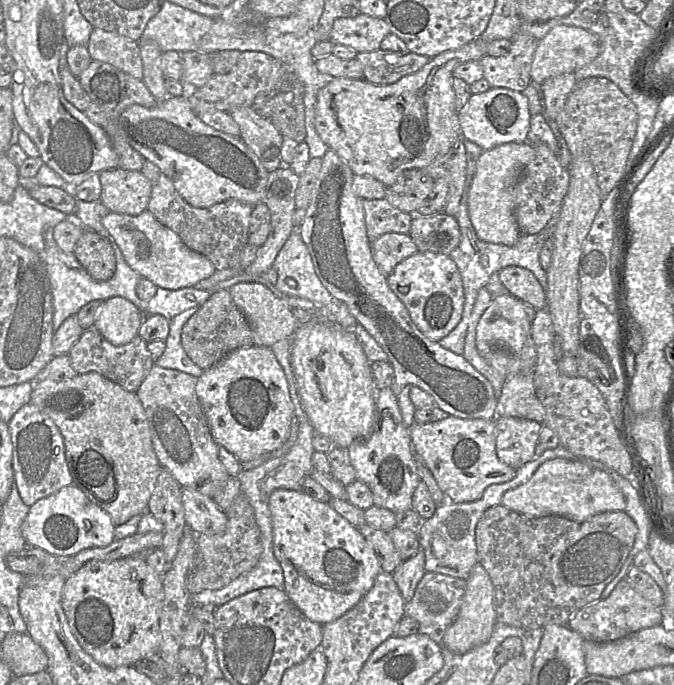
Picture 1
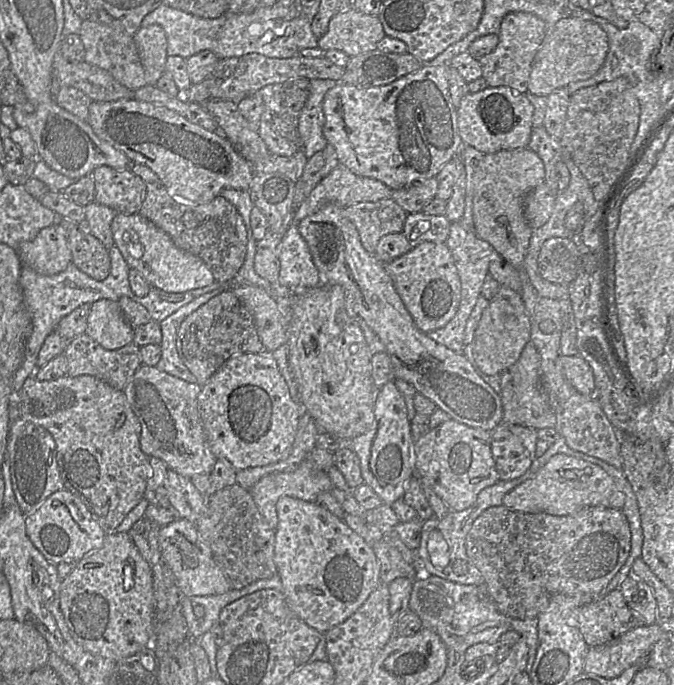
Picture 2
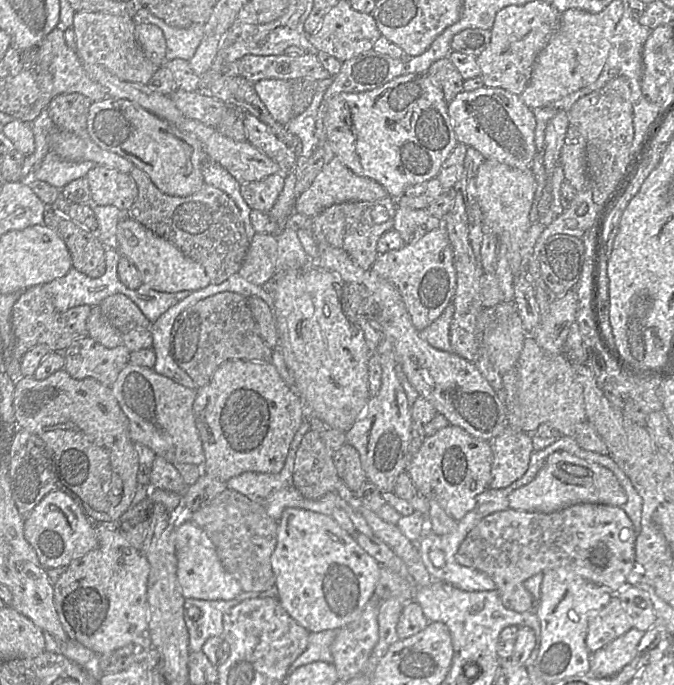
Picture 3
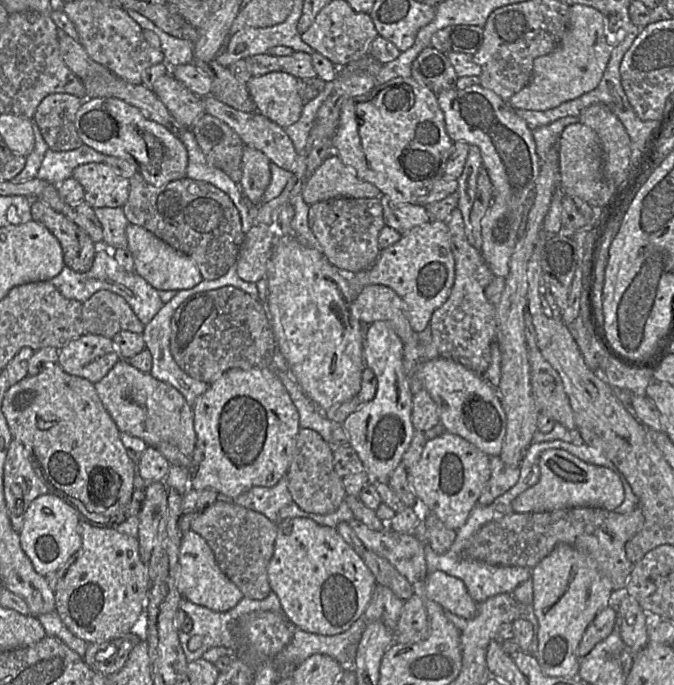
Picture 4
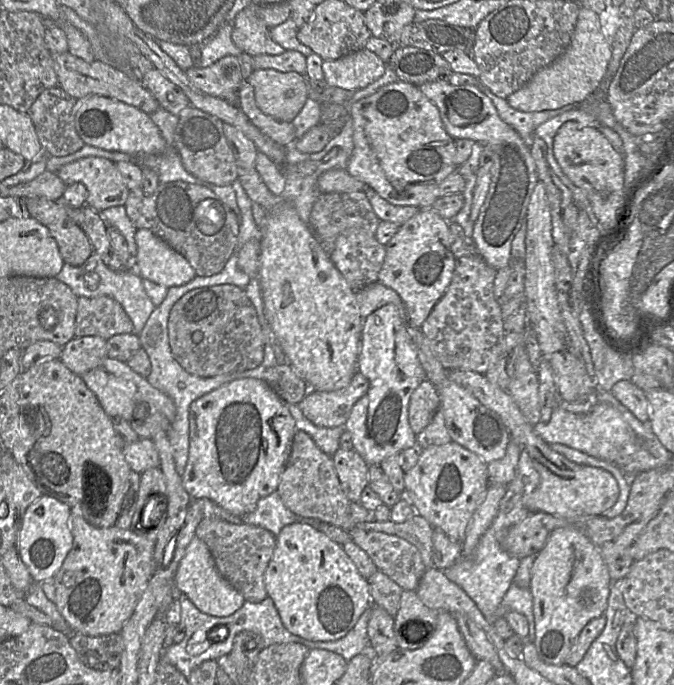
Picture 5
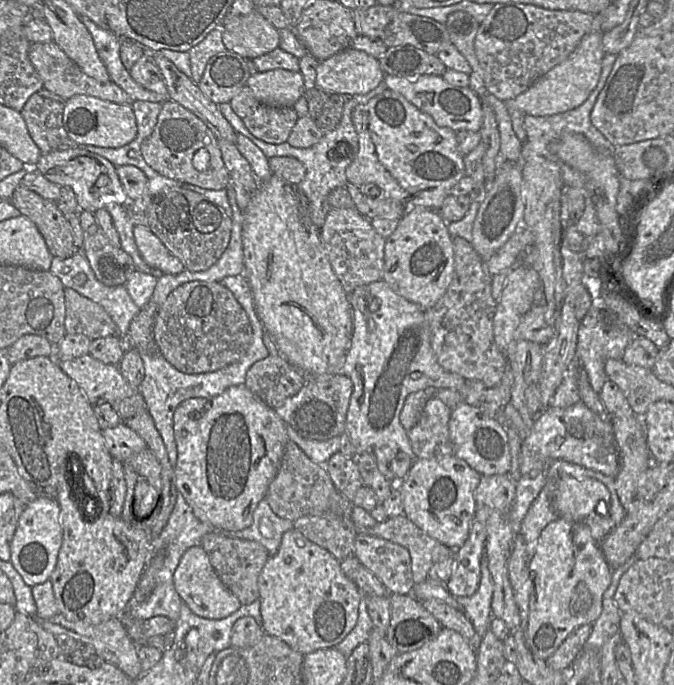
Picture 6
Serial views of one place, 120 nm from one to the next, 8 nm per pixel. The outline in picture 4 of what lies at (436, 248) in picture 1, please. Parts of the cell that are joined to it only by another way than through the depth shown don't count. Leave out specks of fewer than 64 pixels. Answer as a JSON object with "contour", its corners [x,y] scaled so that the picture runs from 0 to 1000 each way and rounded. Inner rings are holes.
{"contour":[[[565,285],[564,295],[568,304],[571,328],[586,334],[595,343],[614,331],[639,323],[632,301],[598,298],[585,299],[576,286]]]}

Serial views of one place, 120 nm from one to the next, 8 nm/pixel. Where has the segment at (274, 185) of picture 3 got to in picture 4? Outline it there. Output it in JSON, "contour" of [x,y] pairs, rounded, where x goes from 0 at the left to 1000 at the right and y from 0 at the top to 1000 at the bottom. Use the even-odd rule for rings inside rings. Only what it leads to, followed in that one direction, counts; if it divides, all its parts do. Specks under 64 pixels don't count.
{"contour":[[[362,213],[355,273],[371,299],[389,296],[390,285],[402,263],[401,238],[387,220]]]}

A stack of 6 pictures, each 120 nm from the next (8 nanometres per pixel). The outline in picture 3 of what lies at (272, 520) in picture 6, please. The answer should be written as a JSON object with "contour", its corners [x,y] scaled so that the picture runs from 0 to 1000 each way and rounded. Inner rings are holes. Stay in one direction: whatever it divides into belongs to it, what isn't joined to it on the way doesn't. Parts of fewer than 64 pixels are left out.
{"contour":[[[450,613],[435,638],[423,677],[415,689],[408,692],[362,689],[337,702],[337,712],[364,723],[383,736],[392,736],[408,718],[435,709],[439,660],[450,636],[460,625],[457,613]]]}

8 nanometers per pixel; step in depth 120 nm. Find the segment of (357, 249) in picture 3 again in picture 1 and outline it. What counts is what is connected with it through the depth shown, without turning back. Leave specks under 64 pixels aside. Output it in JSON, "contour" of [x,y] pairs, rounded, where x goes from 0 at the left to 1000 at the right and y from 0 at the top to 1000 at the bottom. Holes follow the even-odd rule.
{"contour":[[[571,289],[537,292],[549,355],[576,339],[605,342],[611,314],[582,301]]]}

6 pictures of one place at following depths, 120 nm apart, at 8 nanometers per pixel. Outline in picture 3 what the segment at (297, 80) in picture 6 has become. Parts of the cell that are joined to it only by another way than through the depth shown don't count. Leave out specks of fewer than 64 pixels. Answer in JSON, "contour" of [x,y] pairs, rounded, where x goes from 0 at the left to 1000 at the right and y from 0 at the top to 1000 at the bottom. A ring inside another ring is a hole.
{"contour":[[[393,115],[380,120],[377,128],[404,171],[426,184],[435,172],[432,118]]]}

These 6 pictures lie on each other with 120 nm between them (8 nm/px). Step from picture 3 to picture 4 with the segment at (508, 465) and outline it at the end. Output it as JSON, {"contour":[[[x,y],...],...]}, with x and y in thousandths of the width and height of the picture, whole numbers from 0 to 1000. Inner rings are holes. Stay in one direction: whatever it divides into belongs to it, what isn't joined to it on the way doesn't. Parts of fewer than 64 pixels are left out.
{"contour":[[[740,666],[727,667],[727,682],[727,698],[708,730],[708,736],[718,739],[728,736],[739,724],[761,711],[772,693],[770,682],[751,679]]]}

